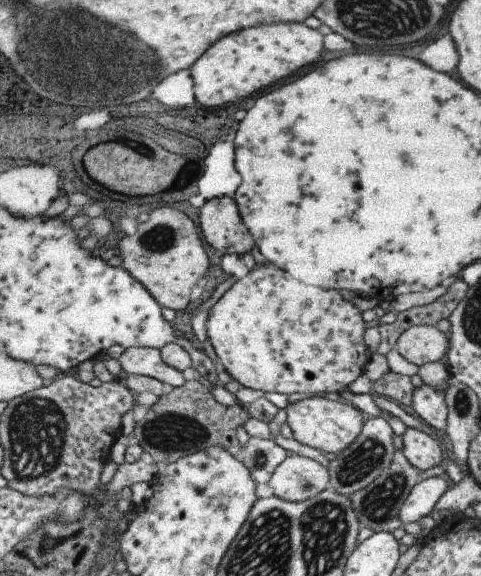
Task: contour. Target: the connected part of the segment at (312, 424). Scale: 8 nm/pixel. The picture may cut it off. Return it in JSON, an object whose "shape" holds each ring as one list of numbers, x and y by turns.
{"shape":[[312,396,296,403,288,403,286,407,287,421,294,432,294,438,301,444,317,449,321,454,336,456,353,444,364,430,363,411,355,406,341,404,323,396]]}

